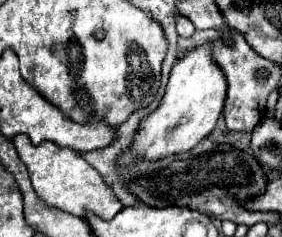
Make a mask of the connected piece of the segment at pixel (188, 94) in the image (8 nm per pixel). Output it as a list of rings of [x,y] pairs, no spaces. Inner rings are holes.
[[[202,45],[200,49],[188,53],[184,59],[176,61],[176,65],[170,71],[166,93],[160,105],[140,121],[132,145],[124,149],[116,159],[116,169],[124,171],[140,161],[158,161],[168,155],[186,153],[194,149],[214,129],[222,113],[224,99],[226,99],[226,79],[218,69],[218,65],[212,61],[208,45]]]

